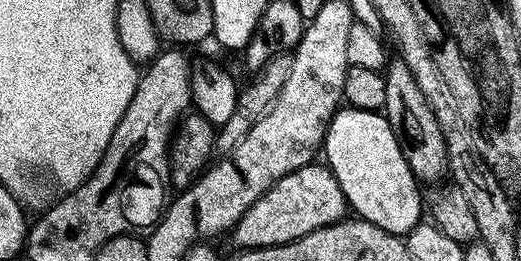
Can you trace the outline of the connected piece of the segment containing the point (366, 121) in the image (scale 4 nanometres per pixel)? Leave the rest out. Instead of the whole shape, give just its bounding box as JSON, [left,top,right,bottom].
[321,106,425,237]

